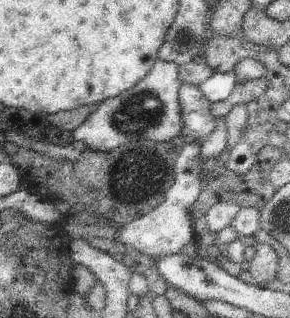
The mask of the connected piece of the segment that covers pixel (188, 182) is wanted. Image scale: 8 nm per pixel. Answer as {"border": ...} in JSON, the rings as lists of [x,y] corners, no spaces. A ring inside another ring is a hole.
{"border":[[[184,143],[184,149],[180,151],[180,155],[174,163],[176,180],[174,185],[168,189],[165,201],[151,213],[122,226],[116,239],[112,239],[112,241],[132,245],[137,251],[158,258],[181,253],[187,244],[197,239],[191,208],[198,199],[202,188],[201,149],[202,145],[198,145],[198,143]]]}

